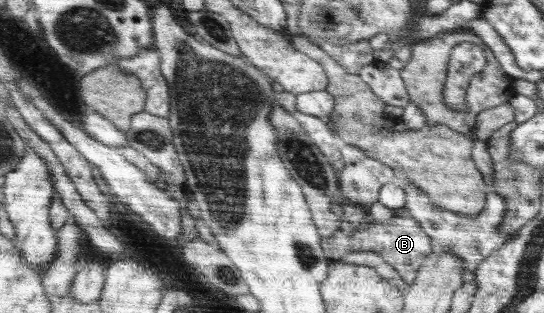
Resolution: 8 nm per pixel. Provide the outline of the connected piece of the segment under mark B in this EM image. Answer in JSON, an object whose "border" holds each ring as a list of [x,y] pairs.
{"border":[[[405,207],[393,211],[393,219],[387,222],[373,220],[366,229],[357,229],[354,233],[344,232],[338,229],[328,239],[321,238],[321,246],[326,257],[331,262],[339,261],[343,256],[356,251],[375,251],[386,262],[389,263],[398,275],[407,283],[414,283],[417,271],[422,267],[424,258],[433,252],[434,247],[430,245],[431,237],[428,237],[421,225],[409,214]]]}

